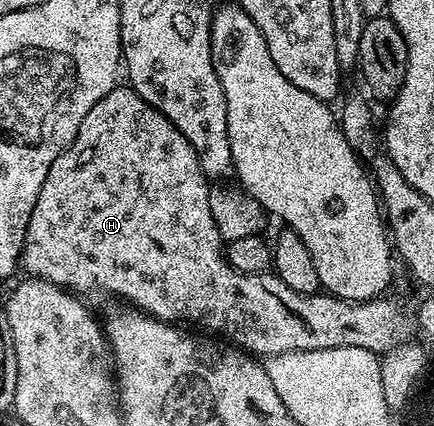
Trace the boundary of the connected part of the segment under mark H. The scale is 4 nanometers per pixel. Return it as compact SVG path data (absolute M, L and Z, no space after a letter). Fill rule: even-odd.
M130 86L112 88L110 94L106 94L106 98L94 102L94 106L90 106L90 114L82 118L82 126L78 126L78 134L72 145L62 154L58 154L58 158L54 158L54 166L50 166L50 174L46 174L46 182L42 182L38 202L34 202L34 214L30 214L30 226L26 226L22 268L29 277L44 279L73 294L109 292L110 295L117 296L120 302L145 312L147 316L153 316L155 320L167 320L168 323L177 326L197 324L198 327L205 328L205 330L200 329L205 333L217 332L218 335L225 336L220 338L260 358L277 356L283 352L305 352L327 348L365 348L371 352L383 354L388 349L395 348L401 339L400 308L396 304L391 304L388 298L353 302L339 300L336 296L327 294L303 296L298 294L298 290L290 290L290 286L286 286L286 282L282 282L271 271L242 273L236 270L225 256L225 245L222 243L214 216L210 212L210 180L204 175L196 151L157 108L147 104Z

